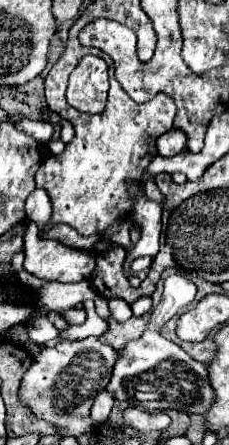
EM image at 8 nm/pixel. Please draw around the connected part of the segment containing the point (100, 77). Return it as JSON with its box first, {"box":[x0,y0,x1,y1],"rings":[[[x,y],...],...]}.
{"box":[68,56,108,114],"rings":[[[84,56],[68,82],[68,104],[80,112],[98,114],[106,106],[108,66],[98,56]]]}

